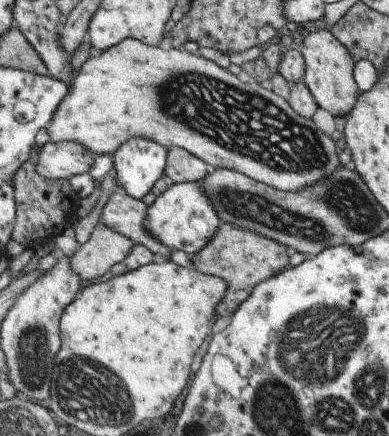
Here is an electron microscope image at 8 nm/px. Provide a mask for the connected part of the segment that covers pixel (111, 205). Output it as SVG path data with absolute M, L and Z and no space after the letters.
M116 191L109 196L99 222L130 238L136 245L147 246L152 254L160 253L166 261L170 261L171 251L174 250L152 238L150 232L144 228L146 210L148 206L142 200L134 200L132 196Z

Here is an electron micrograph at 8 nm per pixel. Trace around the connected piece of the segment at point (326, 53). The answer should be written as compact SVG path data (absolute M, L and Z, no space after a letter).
M328 29L310 33L298 48L305 62L302 81L312 94L316 104L320 108L328 110L334 117L347 117L354 110L360 93L356 80L354 80L355 61L349 50L339 40L336 40L332 31Z

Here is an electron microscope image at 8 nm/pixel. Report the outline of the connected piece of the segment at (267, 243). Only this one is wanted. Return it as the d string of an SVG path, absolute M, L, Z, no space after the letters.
M221 223L214 235L202 250L191 257L193 268L204 274L220 277L228 284L224 298L216 304L216 315L232 316L250 296L252 290L263 280L282 272L289 267L291 251L284 244L260 236L254 230L238 228L229 223Z

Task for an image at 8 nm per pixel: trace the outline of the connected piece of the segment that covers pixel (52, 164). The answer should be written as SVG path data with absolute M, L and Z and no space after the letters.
M78 142L46 143L37 156L36 172L44 178L70 179L88 173L96 158Z

